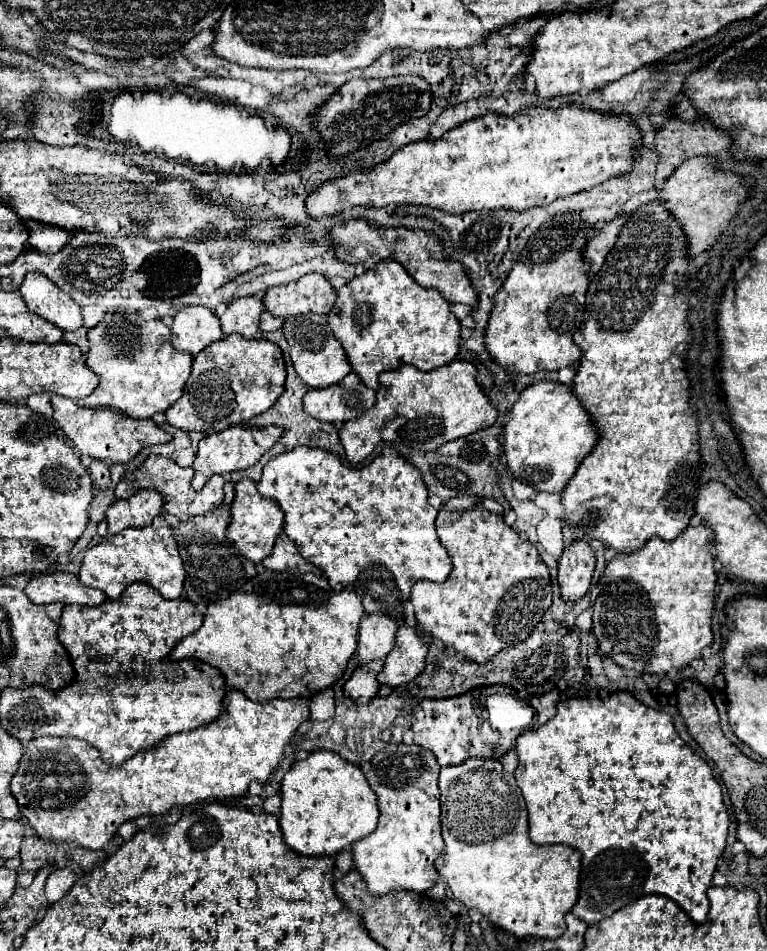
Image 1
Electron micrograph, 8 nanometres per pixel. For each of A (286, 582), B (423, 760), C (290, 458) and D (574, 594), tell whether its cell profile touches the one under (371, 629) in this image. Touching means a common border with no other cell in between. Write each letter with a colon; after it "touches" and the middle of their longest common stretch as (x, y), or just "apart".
A: touches (357, 634)
B: apart
C: touches (395, 631)
D: apart

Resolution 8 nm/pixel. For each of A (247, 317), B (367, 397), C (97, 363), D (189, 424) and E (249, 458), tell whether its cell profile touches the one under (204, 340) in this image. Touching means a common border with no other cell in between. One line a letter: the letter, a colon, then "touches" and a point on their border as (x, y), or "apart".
A: touches (220, 326)
B: apart
C: touches (176, 348)
D: touches (208, 346)
E: apart

